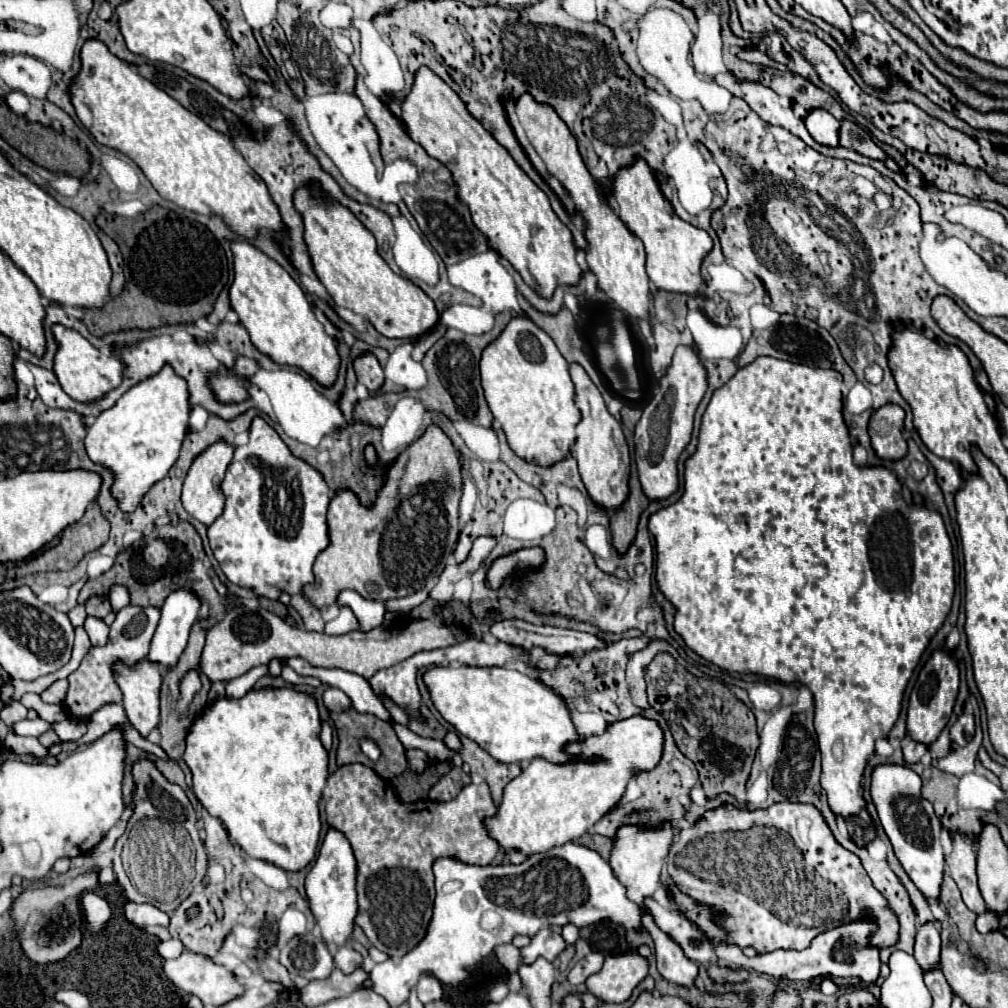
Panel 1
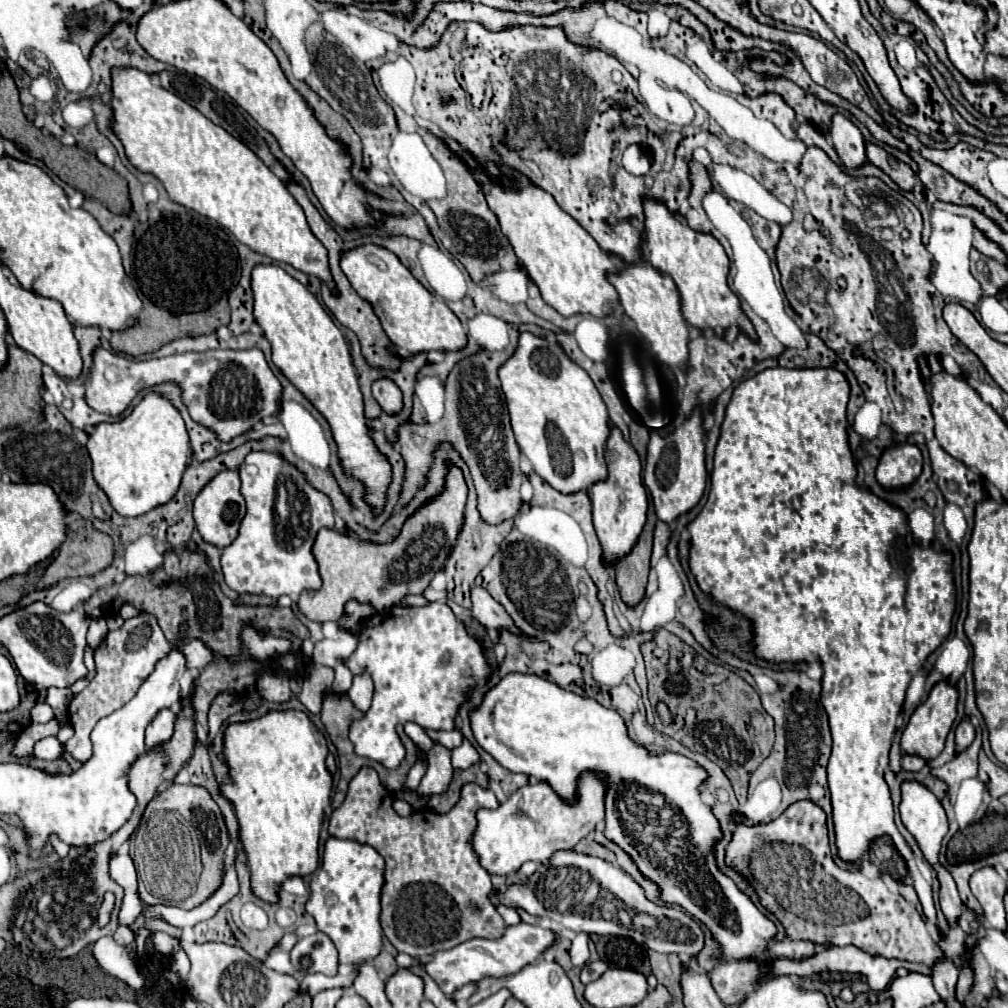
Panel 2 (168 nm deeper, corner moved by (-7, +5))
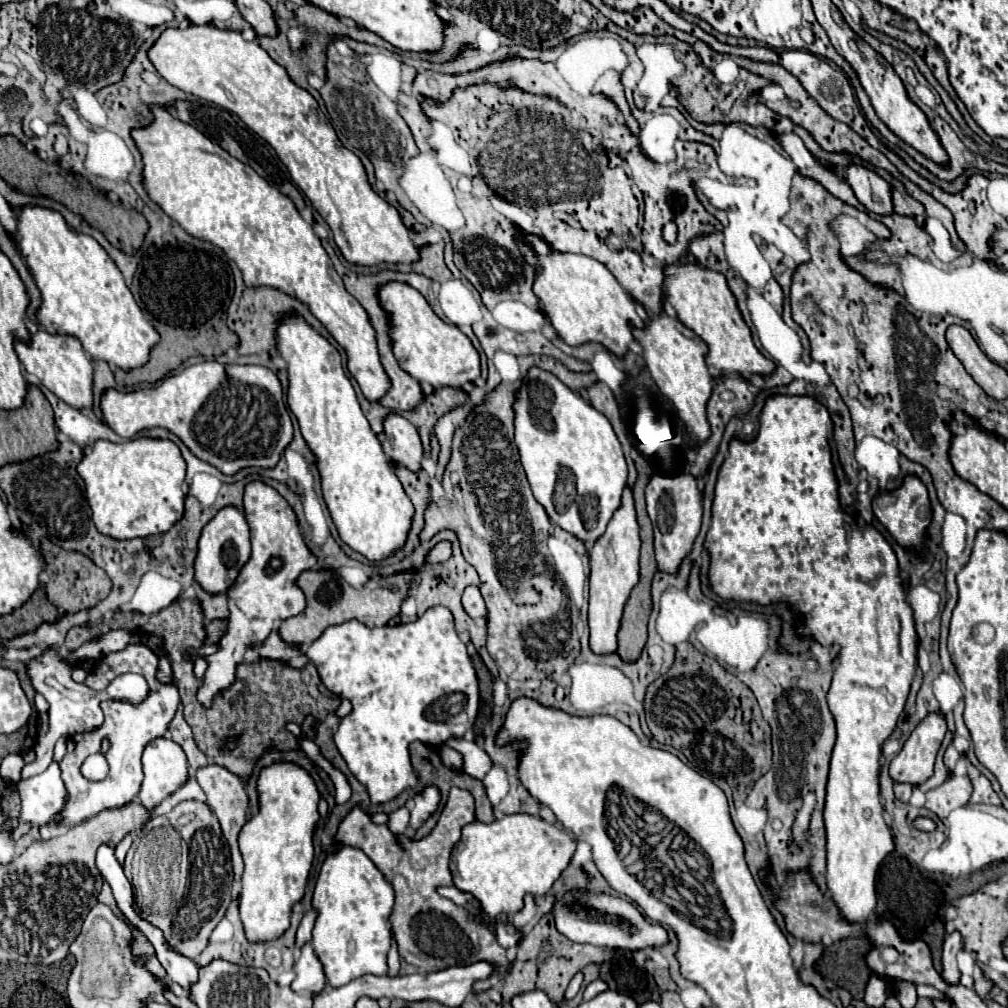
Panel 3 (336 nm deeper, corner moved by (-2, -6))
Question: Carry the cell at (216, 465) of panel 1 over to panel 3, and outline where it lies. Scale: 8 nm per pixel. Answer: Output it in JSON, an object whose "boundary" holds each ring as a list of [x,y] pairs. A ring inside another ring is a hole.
{"boundary":[[[225,506],[201,530],[199,552],[195,558],[195,578],[207,592],[227,592],[227,588],[237,578],[241,566],[249,560],[249,554],[251,554],[251,544],[249,544],[249,526],[245,522],[245,516],[239,508]]]}

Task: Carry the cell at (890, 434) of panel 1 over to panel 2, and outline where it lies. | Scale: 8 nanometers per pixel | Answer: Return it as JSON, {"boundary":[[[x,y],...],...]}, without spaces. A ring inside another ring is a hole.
{"boundary":[[[894,445],[884,451],[880,465],[876,469],[878,483],[892,491],[892,489],[906,489],[910,487],[922,473],[922,453],[916,445]]]}

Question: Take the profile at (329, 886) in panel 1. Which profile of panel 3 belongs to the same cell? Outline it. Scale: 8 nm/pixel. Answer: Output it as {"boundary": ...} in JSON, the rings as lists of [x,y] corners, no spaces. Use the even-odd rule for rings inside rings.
{"boundary":[[[343,846],[339,852],[329,854],[321,866],[311,906],[317,912],[313,950],[323,962],[331,986],[343,986],[365,974],[387,974],[393,888],[365,852],[353,846]]]}

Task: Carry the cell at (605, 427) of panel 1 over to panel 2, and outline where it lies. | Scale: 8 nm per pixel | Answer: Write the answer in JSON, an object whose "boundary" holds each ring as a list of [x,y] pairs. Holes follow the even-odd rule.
{"boundary":[[[612,427],[608,449],[610,449],[608,451],[610,477],[594,485],[594,489],[590,489],[590,499],[592,499],[592,511],[594,511],[594,529],[602,547],[602,563],[604,567],[614,569],[620,563],[620,559],[624,559],[638,543],[638,537],[646,523],[648,497],[642,485],[642,465],[640,465],[638,453],[634,451],[630,443],[624,441],[620,429],[616,427]]]}

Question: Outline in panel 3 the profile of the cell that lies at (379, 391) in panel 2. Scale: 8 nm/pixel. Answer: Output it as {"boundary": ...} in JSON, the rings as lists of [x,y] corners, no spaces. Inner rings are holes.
{"boundary":[[[395,412],[387,414],[383,420],[383,434],[385,434],[385,442],[381,442],[383,452],[391,462],[405,464],[411,470],[421,468],[419,464],[423,458],[421,440],[415,426],[407,418]]]}

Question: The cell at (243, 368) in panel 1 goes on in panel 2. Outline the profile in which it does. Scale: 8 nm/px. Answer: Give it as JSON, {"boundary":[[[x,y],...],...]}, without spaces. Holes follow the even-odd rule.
{"boundary":[[[98,349],[94,353],[92,379],[86,385],[86,401],[92,409],[120,417],[134,397],[148,387],[160,383],[176,383],[182,391],[182,401],[188,407],[190,417],[212,431],[216,439],[228,443],[252,429],[256,421],[264,417],[276,417],[280,413],[282,385],[272,373],[264,353],[260,349],[246,351],[204,351],[204,353],[182,353],[162,359],[126,359],[114,351]]]}

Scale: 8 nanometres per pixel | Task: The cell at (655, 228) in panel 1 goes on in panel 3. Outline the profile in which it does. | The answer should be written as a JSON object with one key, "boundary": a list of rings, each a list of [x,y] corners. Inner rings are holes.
{"boundary":[[[667,264],[663,268],[663,288],[665,300],[675,308],[679,320],[707,344],[705,360],[717,374],[771,374],[775,370],[775,364],[755,348],[751,330],[743,322],[721,272],[713,272],[701,264]]]}

